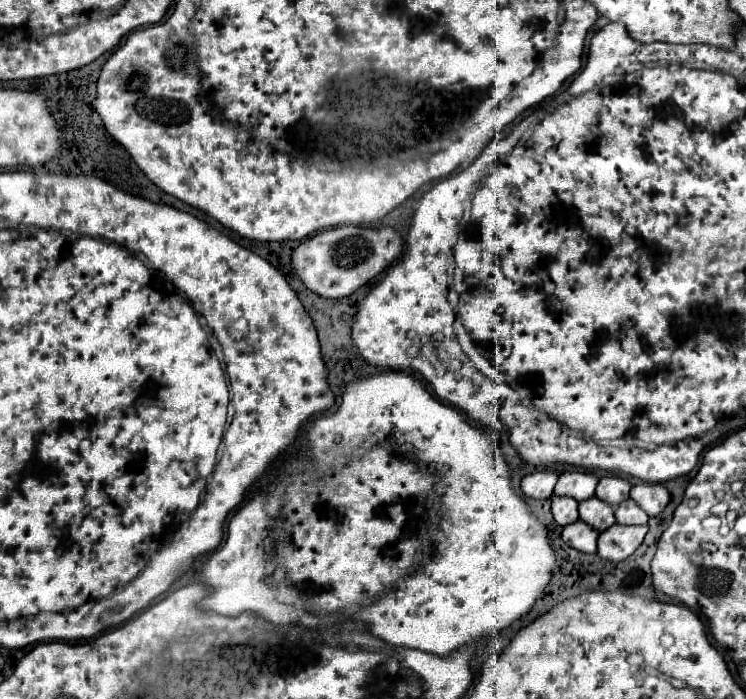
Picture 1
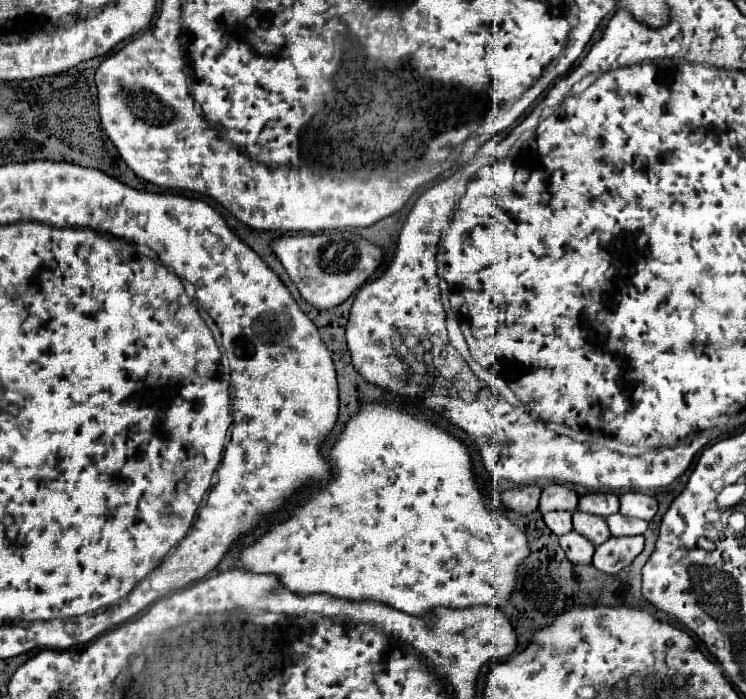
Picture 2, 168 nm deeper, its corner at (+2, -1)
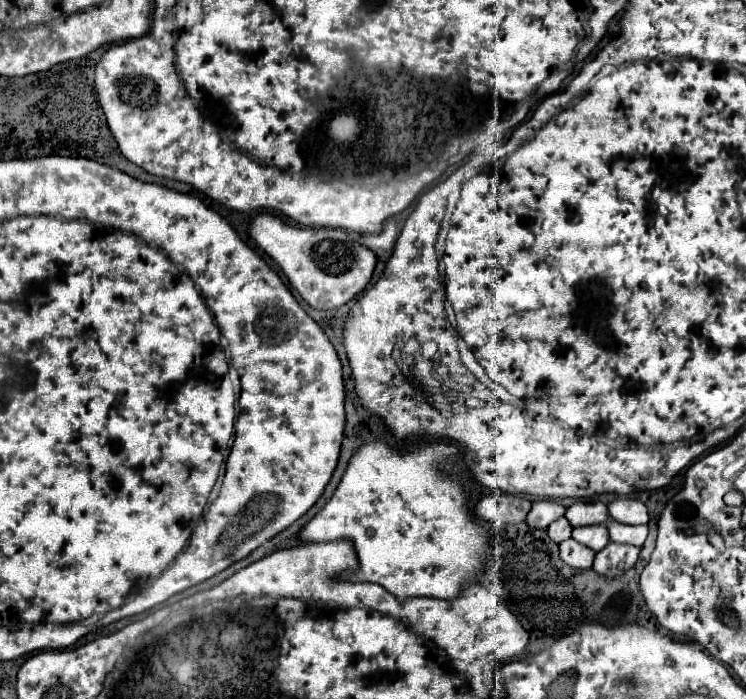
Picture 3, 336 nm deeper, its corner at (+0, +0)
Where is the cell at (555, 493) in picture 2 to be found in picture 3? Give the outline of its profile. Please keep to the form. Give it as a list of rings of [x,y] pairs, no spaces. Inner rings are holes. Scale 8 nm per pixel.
[[[540,499],[540,501],[534,501],[534,505],[532,505],[526,521],[532,527],[546,529],[552,521],[556,521],[564,513],[566,513],[566,507],[564,505],[554,503],[554,501],[548,501],[548,499]]]

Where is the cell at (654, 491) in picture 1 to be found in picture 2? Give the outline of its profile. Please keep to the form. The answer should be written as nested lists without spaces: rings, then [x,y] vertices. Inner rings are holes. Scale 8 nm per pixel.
[[[626,492],[620,494],[620,514],[628,518],[640,518],[640,520],[652,520],[658,510],[658,502],[652,496],[640,494],[640,492]]]

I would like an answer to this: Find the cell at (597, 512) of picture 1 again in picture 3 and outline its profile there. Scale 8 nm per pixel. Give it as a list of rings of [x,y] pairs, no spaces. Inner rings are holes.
[[[606,525],[576,527],[572,531],[572,539],[576,539],[578,543],[582,543],[582,545],[594,549],[594,551],[602,551],[610,543],[610,537],[606,533]]]

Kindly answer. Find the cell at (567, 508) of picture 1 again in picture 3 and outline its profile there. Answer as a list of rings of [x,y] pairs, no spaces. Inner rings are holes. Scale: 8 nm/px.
[[[560,517],[560,519],[556,519],[548,525],[548,537],[556,543],[562,543],[562,541],[570,539],[570,533],[572,533],[572,525],[568,523],[566,517]]]

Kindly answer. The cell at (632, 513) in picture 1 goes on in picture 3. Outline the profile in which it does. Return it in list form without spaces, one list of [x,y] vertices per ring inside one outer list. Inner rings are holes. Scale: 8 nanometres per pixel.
[[[608,521],[606,523],[608,533],[610,533],[610,541],[614,543],[628,543],[628,545],[638,545],[642,547],[648,535],[648,527],[646,525],[626,525],[626,523],[618,523],[618,521]]]

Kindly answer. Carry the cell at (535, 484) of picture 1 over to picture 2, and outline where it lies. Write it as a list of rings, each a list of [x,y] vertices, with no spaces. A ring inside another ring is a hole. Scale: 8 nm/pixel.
[[[522,486],[514,490],[502,492],[502,504],[518,514],[530,514],[538,508],[540,488],[538,486]]]

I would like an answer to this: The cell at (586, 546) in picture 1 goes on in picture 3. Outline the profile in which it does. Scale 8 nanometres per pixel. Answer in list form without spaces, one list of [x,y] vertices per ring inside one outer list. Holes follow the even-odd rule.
[[[566,539],[560,543],[560,557],[576,569],[590,569],[592,561],[594,561],[596,551],[588,549],[586,545],[574,541],[574,539]]]

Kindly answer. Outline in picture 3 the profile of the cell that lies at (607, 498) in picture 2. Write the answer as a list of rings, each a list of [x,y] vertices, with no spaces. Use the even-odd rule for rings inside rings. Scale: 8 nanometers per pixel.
[[[576,501],[568,507],[566,519],[572,527],[582,525],[594,525],[594,523],[606,523],[608,521],[608,505],[602,501]]]

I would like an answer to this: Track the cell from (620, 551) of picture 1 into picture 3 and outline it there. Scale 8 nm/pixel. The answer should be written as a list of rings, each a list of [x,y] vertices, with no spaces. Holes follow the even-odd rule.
[[[608,543],[602,551],[596,553],[592,569],[606,577],[618,577],[638,561],[638,553],[640,553],[640,547],[636,545]]]

